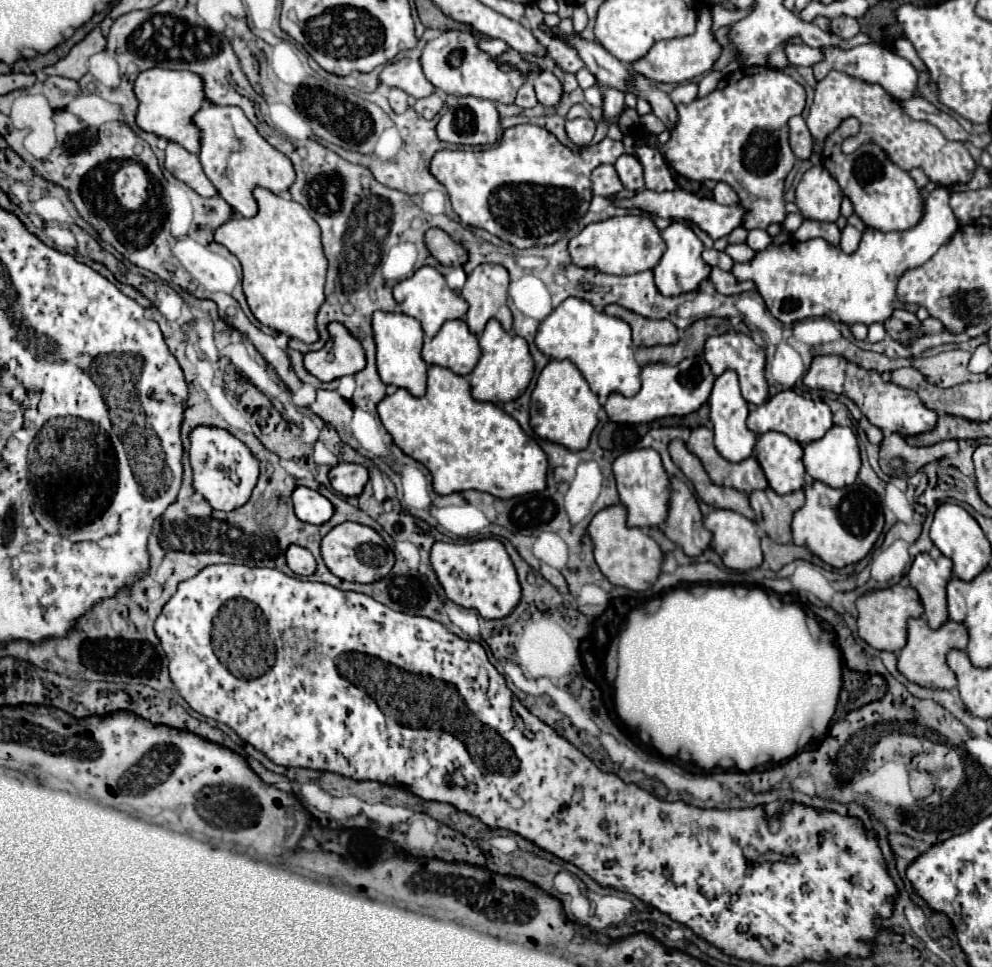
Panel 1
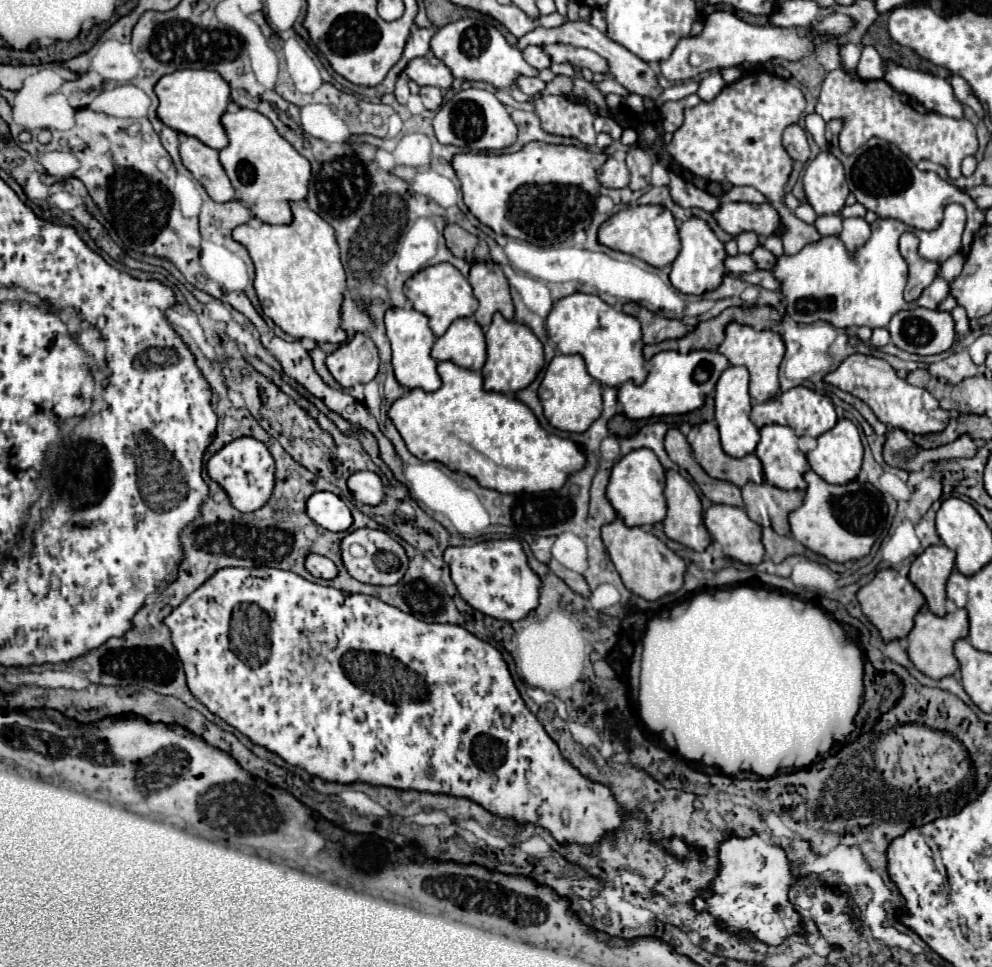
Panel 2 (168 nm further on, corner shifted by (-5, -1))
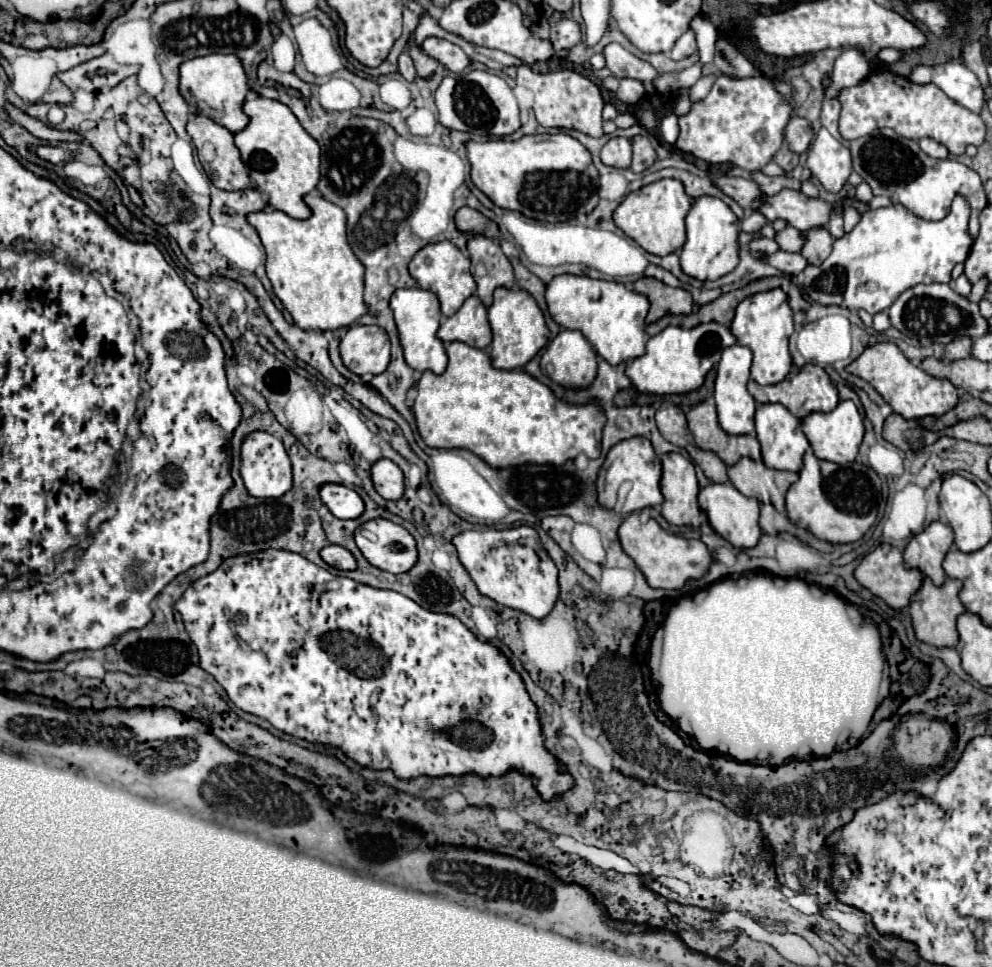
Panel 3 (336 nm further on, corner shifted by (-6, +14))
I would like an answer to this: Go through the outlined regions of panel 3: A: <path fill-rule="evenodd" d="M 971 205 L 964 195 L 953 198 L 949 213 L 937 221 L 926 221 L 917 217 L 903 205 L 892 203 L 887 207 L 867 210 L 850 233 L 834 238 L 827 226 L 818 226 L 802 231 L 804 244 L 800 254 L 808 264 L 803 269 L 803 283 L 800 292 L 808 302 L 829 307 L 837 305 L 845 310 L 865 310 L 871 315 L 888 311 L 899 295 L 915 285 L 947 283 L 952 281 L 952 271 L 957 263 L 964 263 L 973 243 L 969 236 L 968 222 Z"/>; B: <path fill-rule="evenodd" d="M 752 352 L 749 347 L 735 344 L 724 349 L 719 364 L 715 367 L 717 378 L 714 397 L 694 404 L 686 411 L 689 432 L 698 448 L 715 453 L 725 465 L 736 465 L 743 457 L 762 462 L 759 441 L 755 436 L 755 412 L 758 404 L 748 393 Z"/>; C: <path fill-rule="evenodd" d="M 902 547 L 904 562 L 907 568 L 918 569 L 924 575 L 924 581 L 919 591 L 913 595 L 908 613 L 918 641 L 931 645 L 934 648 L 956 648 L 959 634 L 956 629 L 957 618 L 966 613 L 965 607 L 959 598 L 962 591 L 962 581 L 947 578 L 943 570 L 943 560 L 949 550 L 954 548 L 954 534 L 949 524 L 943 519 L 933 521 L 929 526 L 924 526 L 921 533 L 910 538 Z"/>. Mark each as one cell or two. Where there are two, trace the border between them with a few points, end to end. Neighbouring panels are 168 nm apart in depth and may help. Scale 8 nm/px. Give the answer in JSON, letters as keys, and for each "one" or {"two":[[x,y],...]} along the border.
{"A":{"two":[[834,238],[830,252],[819,264],[808,263]]},"B":{"two":[[713,399],[717,422],[728,434],[754,434]]},"C":{"two":[[924,578],[927,577],[936,586],[942,585],[947,578]]}}

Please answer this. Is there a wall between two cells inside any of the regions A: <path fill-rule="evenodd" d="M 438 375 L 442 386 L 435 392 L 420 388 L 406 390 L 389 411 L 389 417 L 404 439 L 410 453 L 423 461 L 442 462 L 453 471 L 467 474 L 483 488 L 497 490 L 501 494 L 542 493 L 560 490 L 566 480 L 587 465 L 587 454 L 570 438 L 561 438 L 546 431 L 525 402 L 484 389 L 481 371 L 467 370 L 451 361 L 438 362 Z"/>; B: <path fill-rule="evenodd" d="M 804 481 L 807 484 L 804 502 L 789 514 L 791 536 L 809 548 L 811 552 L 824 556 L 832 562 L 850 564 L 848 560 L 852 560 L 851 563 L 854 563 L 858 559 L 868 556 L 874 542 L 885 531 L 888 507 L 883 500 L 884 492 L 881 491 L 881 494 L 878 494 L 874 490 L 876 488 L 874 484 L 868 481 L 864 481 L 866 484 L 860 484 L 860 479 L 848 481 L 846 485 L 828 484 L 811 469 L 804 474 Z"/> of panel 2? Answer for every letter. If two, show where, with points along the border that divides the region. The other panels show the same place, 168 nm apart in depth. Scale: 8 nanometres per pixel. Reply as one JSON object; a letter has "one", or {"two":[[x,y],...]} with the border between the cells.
{"A":"one","B":"one"}

